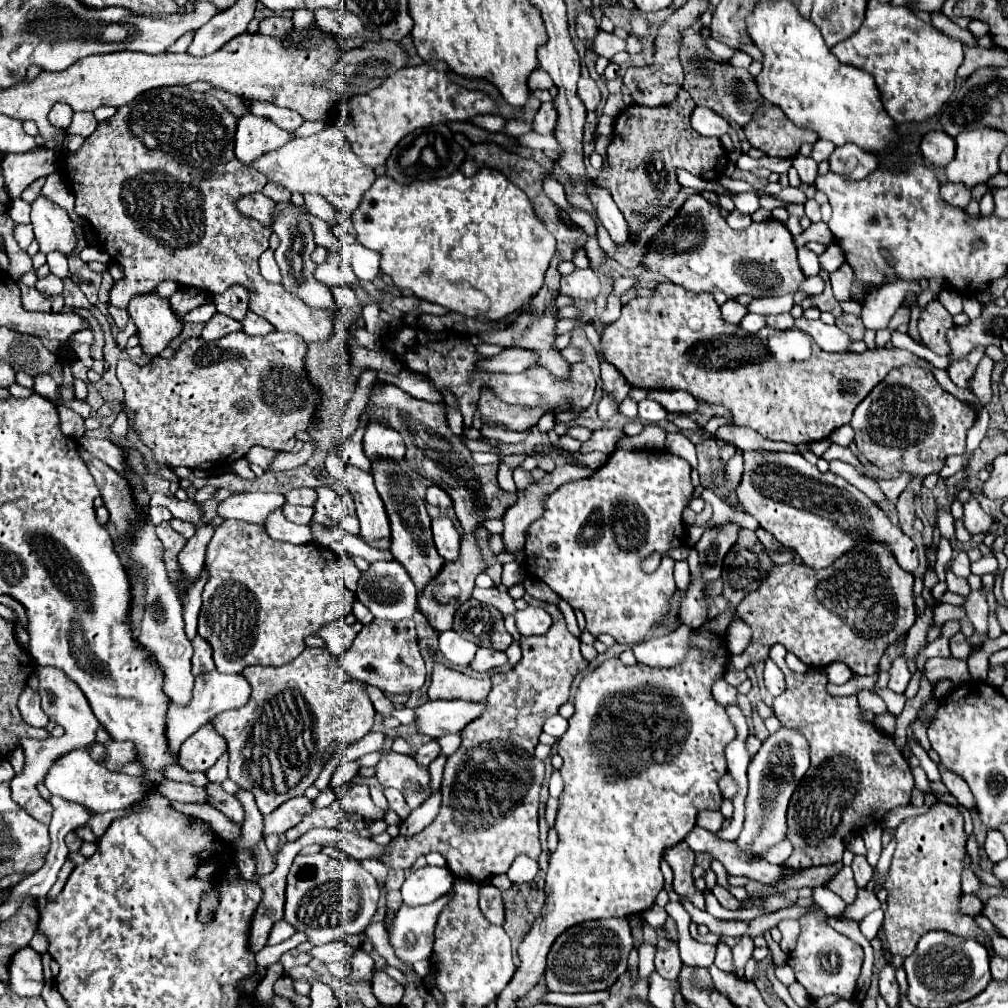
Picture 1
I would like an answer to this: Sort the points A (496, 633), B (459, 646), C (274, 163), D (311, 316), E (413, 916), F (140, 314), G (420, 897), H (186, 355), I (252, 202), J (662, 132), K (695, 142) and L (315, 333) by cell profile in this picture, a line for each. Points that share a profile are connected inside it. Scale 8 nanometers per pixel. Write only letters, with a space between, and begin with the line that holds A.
A
B
C
D L
E
F
G
H
I
J K

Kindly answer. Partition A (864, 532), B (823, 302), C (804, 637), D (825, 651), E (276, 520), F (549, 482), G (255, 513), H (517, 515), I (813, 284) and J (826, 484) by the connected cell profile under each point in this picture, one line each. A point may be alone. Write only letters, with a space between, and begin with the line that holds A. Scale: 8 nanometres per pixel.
A J
B
C D
E
F H
G
I

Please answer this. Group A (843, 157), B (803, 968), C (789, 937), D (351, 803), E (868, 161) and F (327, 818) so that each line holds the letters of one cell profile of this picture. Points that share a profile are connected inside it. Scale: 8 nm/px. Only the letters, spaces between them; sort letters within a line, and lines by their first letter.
A E
B
C
D
F

